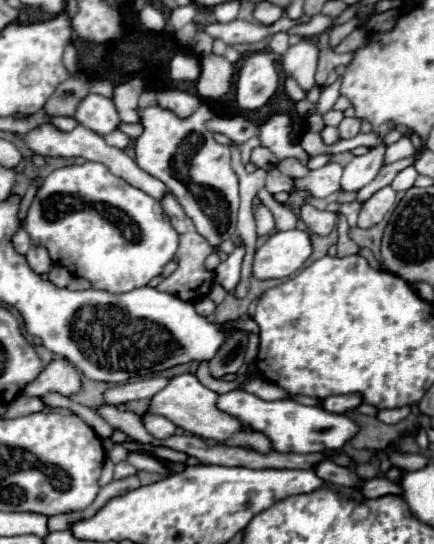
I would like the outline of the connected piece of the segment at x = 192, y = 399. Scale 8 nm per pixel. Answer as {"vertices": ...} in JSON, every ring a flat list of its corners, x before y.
{"vertices":[[180,374,176,378,172,378,172,382,160,390,154,398,152,404,148,408,150,414,160,414,164,418,168,418,170,422,174,422,176,426,202,436,202,438,212,438,218,444,230,444,230,446,240,446,240,448,252,448,256,452,272,452,272,444,270,438,264,432,252,430,250,426,242,424,238,418,224,414,216,408,216,400,218,394,208,390,206,386,202,386,194,374]]}

